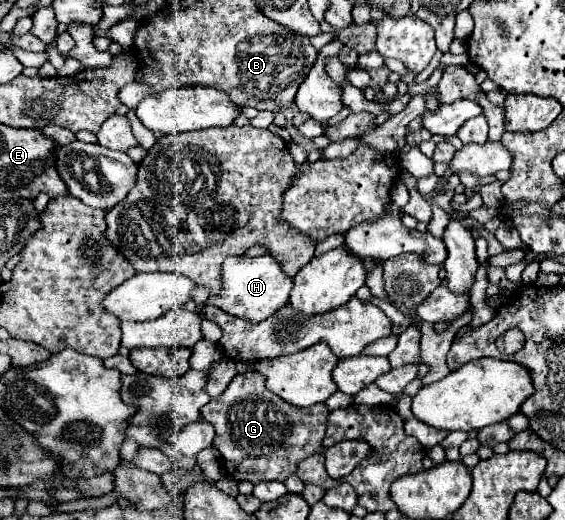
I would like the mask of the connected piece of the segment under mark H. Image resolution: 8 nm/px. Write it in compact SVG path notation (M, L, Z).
M271 256L255 258L227 258L223 264L223 290L217 298L209 298L207 304L221 308L227 314L245 318L249 322L261 322L269 314L277 312L289 302L289 292L293 288L293 278L283 272L281 264Z

